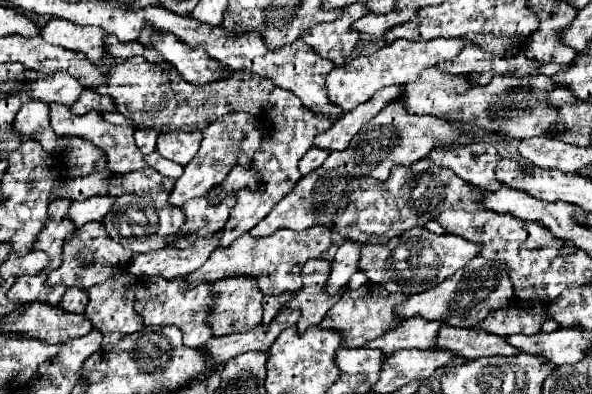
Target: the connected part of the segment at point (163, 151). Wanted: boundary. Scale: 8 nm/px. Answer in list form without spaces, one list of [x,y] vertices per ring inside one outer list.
[[[201,131],[161,133],[157,139],[157,151],[161,157],[185,167],[195,157],[199,143],[201,143]]]

